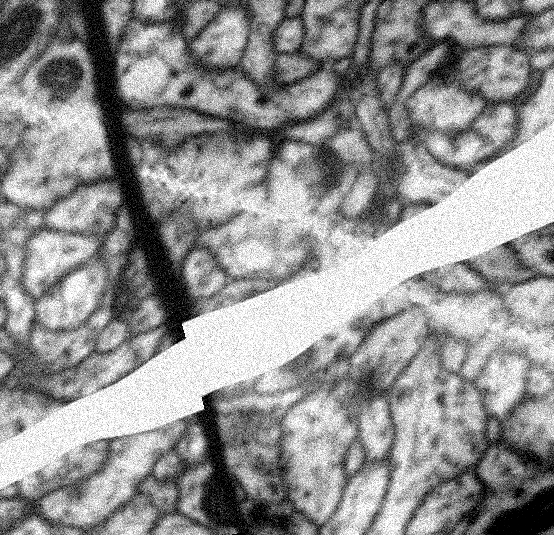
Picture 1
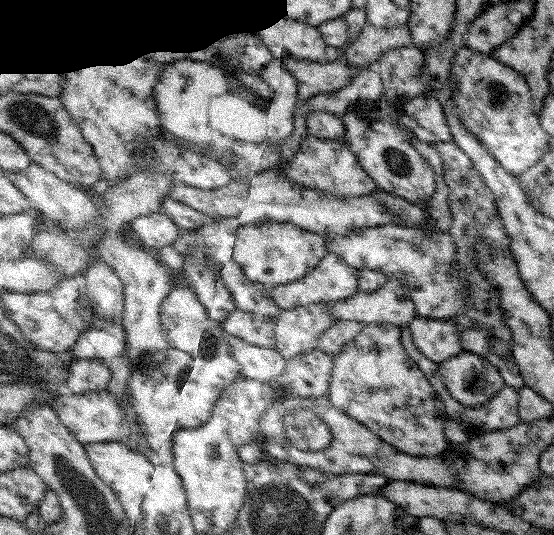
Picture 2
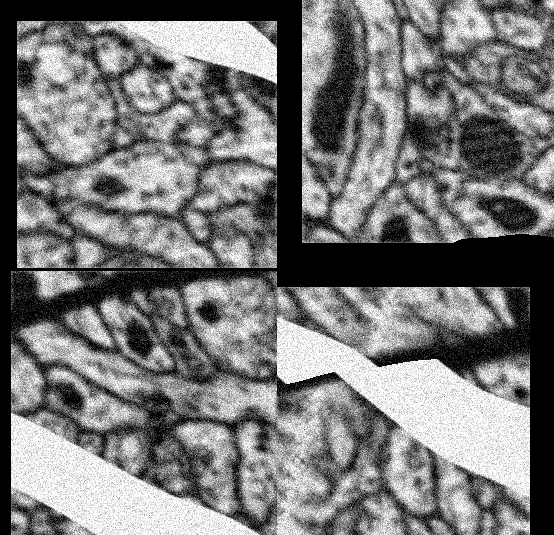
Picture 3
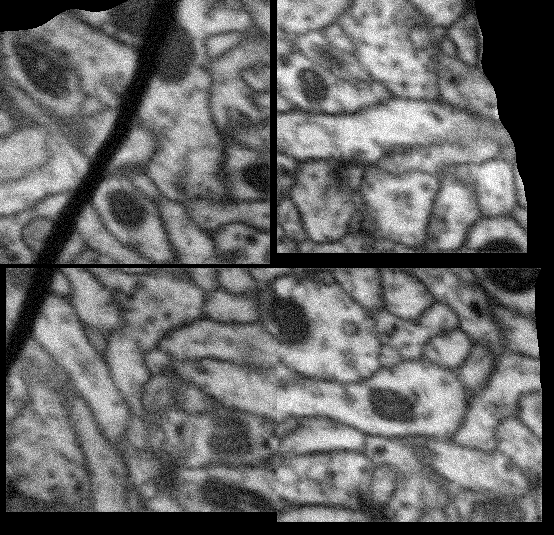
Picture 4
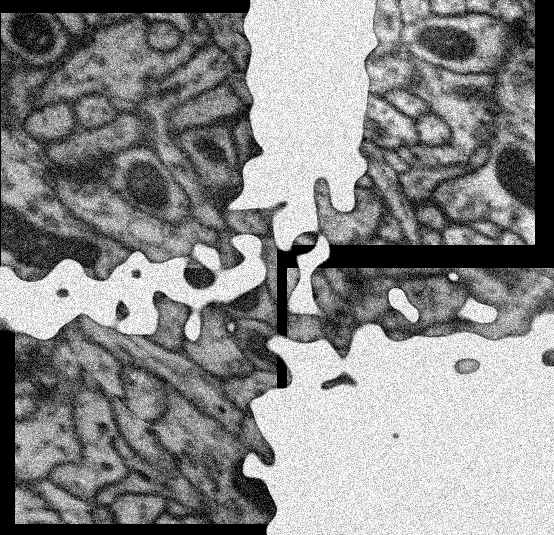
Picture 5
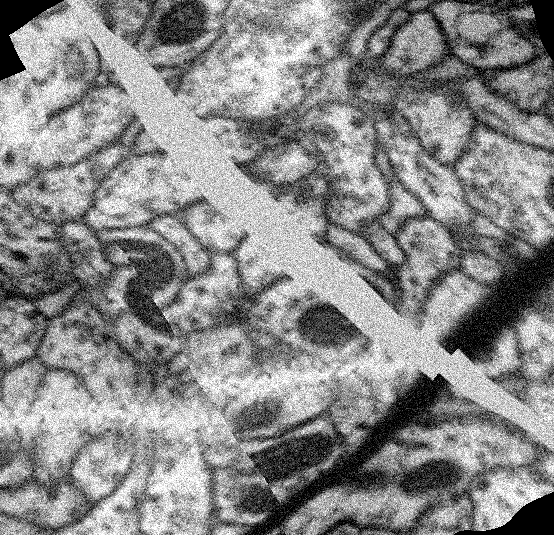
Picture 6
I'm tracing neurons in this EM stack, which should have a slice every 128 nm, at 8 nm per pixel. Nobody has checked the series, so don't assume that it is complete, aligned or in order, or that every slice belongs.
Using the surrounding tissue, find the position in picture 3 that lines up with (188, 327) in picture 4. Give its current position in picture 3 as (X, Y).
(471, 40)

